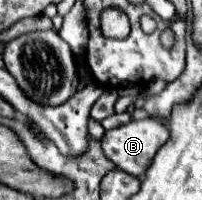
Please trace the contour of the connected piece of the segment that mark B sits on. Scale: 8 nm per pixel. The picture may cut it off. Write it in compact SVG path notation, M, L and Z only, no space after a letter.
M144 118L108 130L102 138L102 148L120 170L140 178L152 164L158 148L166 144L168 138L168 126L156 118Z

